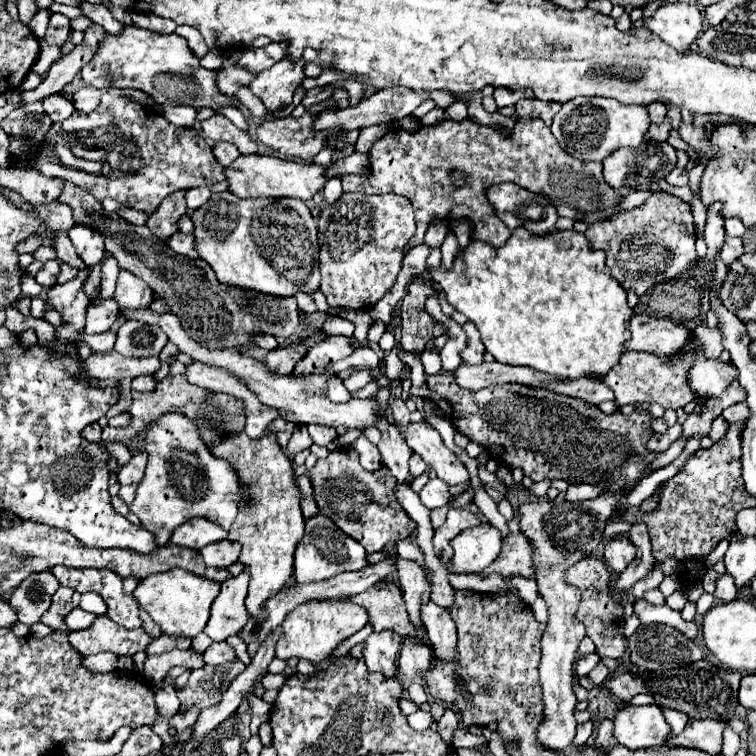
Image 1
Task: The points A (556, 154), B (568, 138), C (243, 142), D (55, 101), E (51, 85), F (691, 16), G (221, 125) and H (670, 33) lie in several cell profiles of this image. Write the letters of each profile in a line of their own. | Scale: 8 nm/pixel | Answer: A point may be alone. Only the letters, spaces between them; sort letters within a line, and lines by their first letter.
A
B
C G
D
E
F H

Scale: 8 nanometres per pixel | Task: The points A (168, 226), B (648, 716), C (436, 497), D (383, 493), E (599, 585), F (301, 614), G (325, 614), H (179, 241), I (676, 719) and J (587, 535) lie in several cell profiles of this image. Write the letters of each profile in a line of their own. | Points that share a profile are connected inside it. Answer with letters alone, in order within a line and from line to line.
A
B
C
D
E
F G
H
I
J

